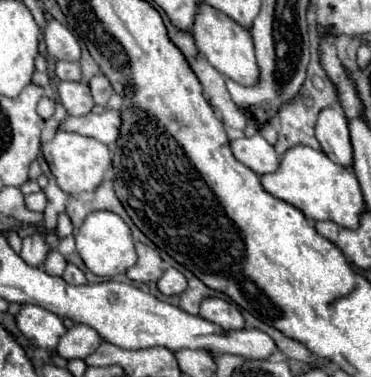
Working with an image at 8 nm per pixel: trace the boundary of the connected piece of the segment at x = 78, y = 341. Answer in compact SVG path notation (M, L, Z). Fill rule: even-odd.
M74 325L66 335L60 339L56 351L60 357L72 361L72 359L86 359L96 347L100 345L98 333L88 325Z

